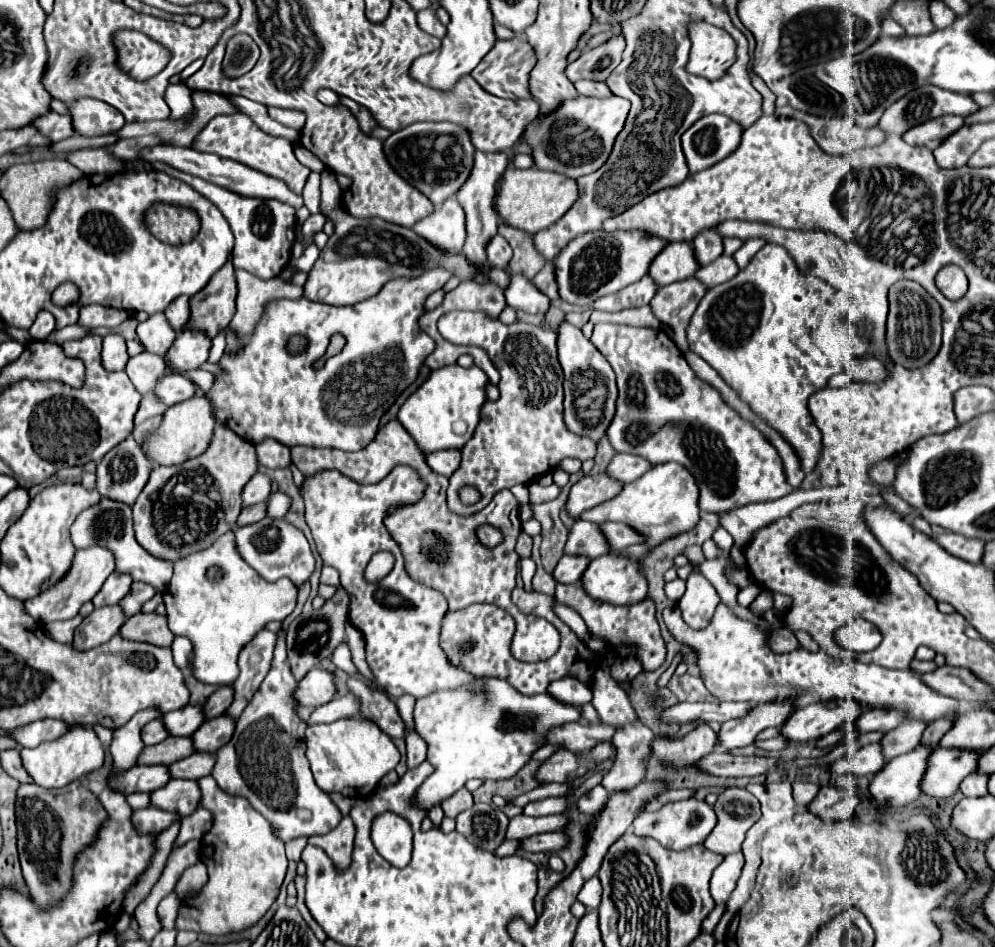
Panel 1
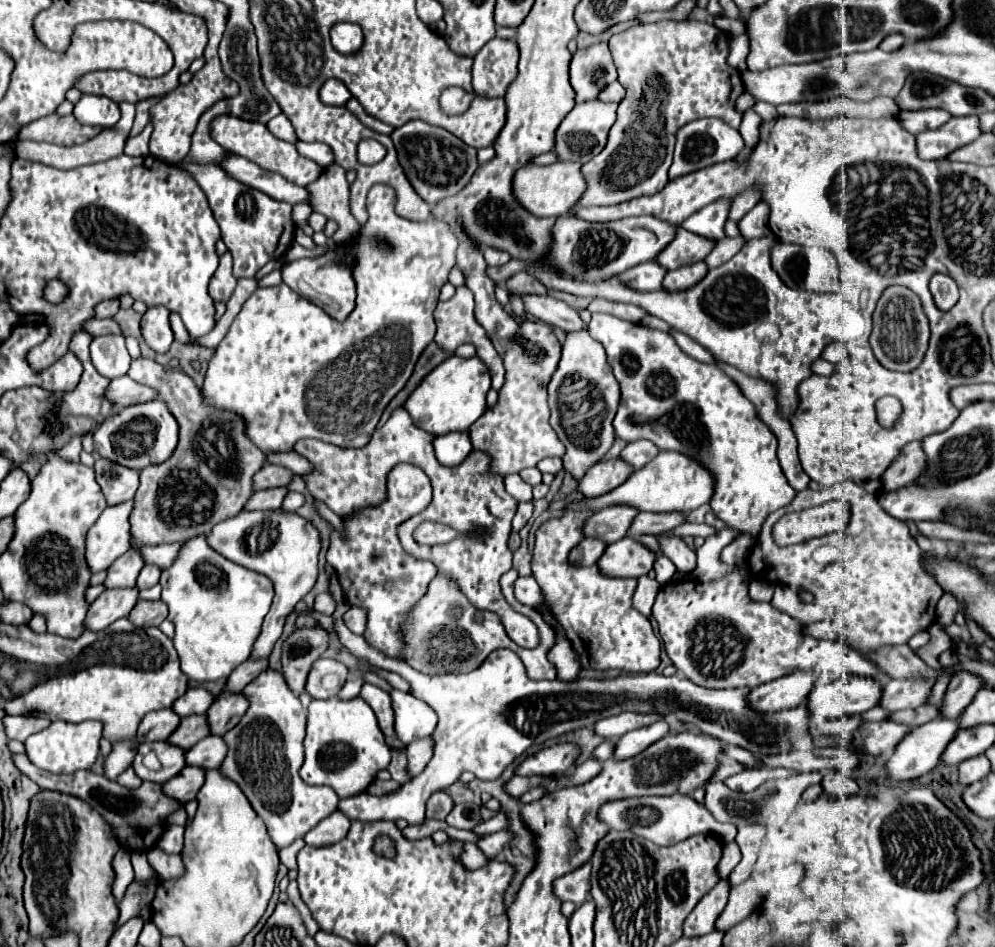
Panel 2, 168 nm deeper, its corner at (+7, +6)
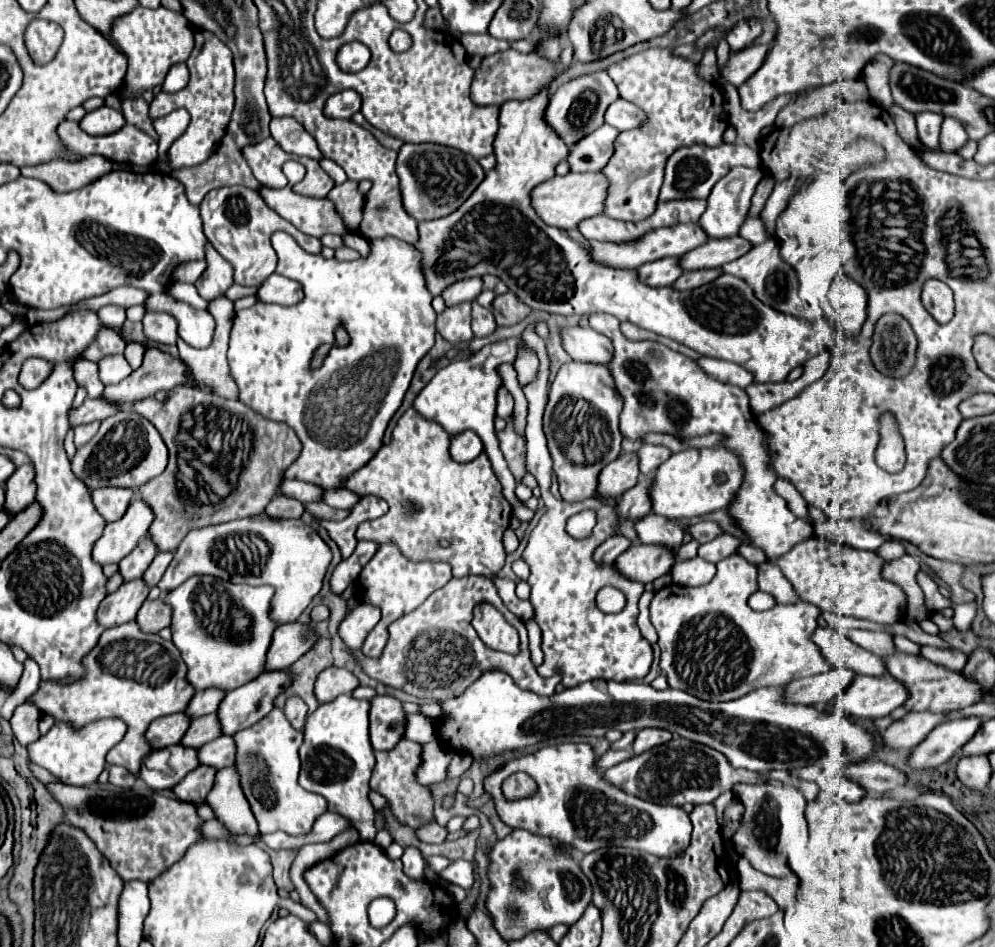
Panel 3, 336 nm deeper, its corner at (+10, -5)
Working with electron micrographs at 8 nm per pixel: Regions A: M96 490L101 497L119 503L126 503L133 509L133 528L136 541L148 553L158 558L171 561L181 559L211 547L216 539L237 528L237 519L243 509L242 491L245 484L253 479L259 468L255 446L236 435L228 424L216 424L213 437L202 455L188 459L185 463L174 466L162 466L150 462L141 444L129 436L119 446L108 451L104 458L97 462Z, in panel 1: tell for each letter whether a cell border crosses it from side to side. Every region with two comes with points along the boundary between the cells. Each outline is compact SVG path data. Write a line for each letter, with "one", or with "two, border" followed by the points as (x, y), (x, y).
A: two, border (154, 464), (144, 486), (133, 502), (133, 506)

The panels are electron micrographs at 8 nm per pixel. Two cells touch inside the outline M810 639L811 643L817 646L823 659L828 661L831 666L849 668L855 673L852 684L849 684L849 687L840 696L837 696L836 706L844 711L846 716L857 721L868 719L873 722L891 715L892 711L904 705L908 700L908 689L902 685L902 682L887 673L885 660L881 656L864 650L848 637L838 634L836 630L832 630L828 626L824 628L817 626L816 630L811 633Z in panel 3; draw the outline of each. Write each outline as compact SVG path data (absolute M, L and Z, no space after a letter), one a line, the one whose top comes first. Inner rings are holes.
M817 626L811 633L810 639L811 643L817 646L823 659L835 668L849 668L855 675L874 677L887 673L885 660L881 656L864 650L848 637L838 634L828 626L824 628Z
M855 675L852 684L837 696L836 706L854 720L875 721L891 715L909 698L906 686L894 676Z

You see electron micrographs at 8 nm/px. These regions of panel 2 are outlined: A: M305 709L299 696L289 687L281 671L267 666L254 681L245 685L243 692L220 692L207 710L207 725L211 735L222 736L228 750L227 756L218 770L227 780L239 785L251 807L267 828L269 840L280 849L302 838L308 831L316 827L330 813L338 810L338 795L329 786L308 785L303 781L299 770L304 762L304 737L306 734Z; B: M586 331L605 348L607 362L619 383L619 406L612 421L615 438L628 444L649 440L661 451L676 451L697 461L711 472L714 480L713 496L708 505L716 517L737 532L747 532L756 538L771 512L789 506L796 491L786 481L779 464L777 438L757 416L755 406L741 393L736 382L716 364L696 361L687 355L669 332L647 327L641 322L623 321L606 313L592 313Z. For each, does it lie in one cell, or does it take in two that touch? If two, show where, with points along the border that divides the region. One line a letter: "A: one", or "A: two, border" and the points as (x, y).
A: two, border (242, 692), (242, 695), (248, 702), (248, 706), (238, 721), (221, 735)
B: one

